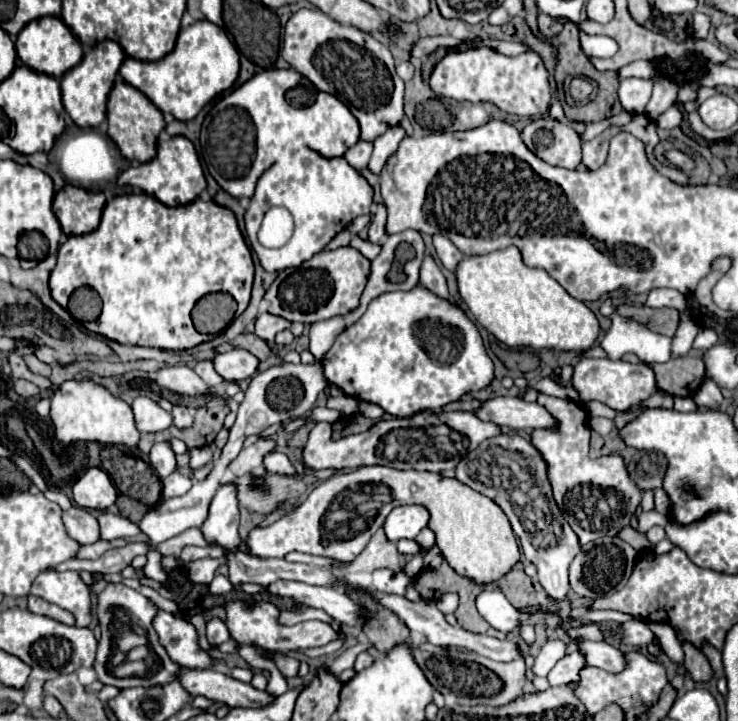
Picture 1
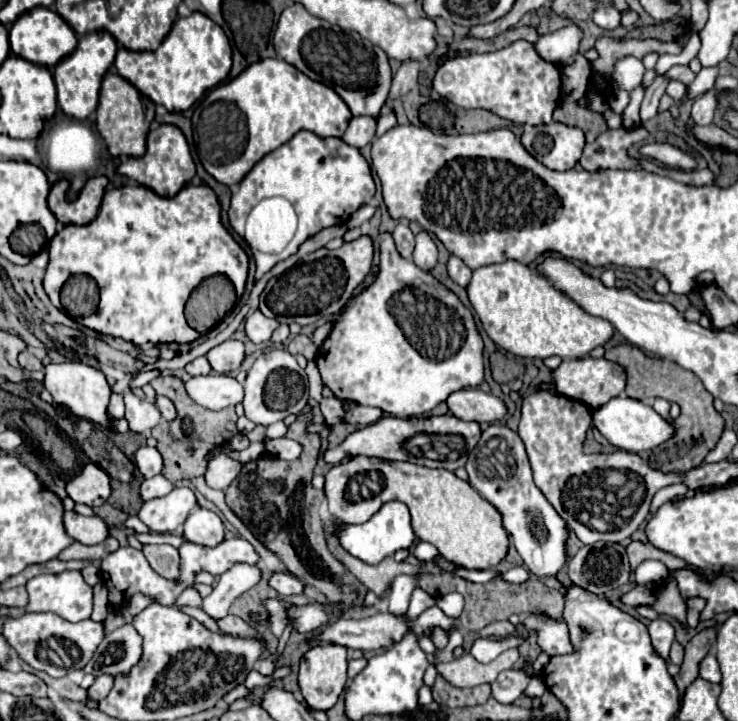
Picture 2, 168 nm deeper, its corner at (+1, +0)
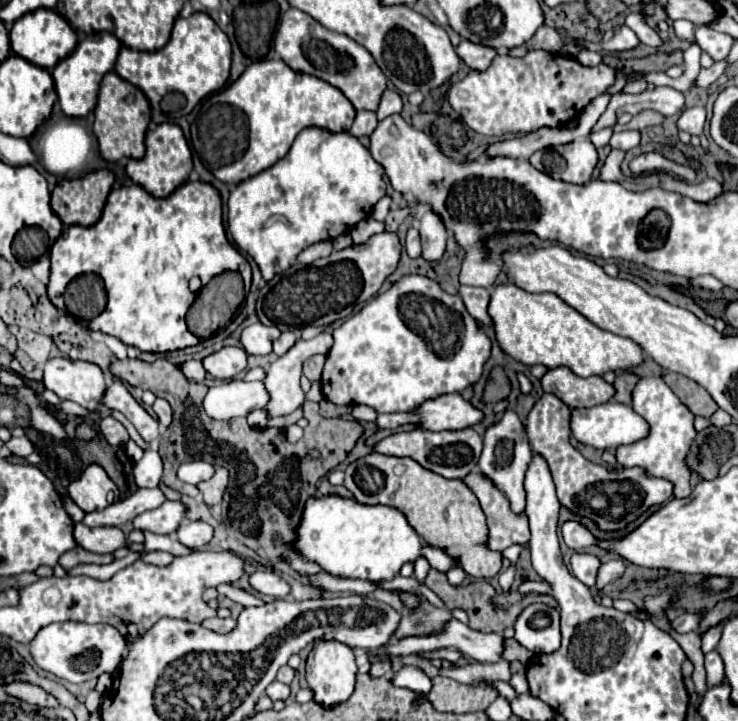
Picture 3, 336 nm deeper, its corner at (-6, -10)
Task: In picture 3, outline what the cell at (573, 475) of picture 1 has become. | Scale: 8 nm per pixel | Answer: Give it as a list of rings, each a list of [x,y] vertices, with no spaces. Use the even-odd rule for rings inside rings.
[[[545,393],[527,417],[527,435],[531,449],[543,455],[549,463],[559,503],[569,507],[579,517],[595,521],[603,531],[621,531],[637,517],[641,517],[651,505],[665,503],[673,485],[667,479],[649,477],[641,467],[607,467],[587,461],[575,447],[569,443],[569,407],[551,393]]]

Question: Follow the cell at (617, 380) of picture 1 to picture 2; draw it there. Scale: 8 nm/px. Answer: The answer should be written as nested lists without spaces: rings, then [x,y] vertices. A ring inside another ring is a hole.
[[[582,357],[582,359],[564,359],[562,365],[554,371],[554,385],[560,395],[582,401],[590,407],[602,407],[610,399],[624,393],[626,387],[626,369],[604,357]]]

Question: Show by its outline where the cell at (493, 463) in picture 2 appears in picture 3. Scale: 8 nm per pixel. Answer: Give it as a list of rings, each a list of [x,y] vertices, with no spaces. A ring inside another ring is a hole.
[[[507,409],[503,417],[491,425],[483,435],[483,453],[479,459],[479,469],[487,475],[511,501],[515,513],[525,509],[525,491],[523,491],[523,475],[527,471],[527,463],[531,461],[531,447],[527,441],[527,431],[515,411]]]

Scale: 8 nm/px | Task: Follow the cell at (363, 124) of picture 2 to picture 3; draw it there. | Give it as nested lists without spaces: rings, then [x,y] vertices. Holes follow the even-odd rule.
[[[357,111],[357,117],[355,117],[349,133],[355,137],[371,135],[371,131],[375,129],[375,123],[377,123],[377,117],[373,111]]]

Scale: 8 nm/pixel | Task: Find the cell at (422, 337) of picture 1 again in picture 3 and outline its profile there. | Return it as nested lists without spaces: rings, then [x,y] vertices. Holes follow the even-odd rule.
[[[407,275],[401,277],[391,289],[387,289],[385,293],[373,297],[359,313],[355,313],[353,317],[349,317],[343,325],[339,325],[333,331],[333,347],[327,353],[327,361],[325,361],[325,369],[323,369],[323,395],[325,399],[329,399],[335,405],[369,405],[373,407],[377,413],[397,413],[397,411],[411,411],[415,407],[419,407],[419,403],[423,403],[425,399],[435,399],[443,393],[459,393],[465,387],[473,385],[481,373],[483,373],[483,365],[489,359],[489,351],[491,351],[491,341],[487,339],[487,335],[481,331],[481,327],[477,325],[477,321],[467,313],[463,301],[459,299],[459,295],[449,295],[445,293],[433,279],[423,277],[423,275]]]

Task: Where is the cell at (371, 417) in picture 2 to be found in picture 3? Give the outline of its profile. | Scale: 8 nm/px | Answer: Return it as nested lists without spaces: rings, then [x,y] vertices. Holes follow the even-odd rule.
[[[445,393],[435,399],[423,401],[413,411],[403,413],[381,413],[377,417],[379,429],[397,429],[399,425],[419,425],[427,431],[445,431],[445,429],[463,429],[479,423],[483,413],[475,409],[457,393]]]

